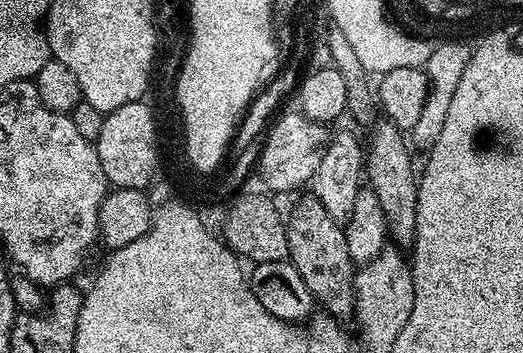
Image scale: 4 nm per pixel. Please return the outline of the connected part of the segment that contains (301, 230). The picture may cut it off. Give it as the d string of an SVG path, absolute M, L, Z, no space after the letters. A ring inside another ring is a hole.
M314 197L301 200L292 209L291 216L289 214L286 216L285 222L289 261L297 269L297 273L301 273L301 281L305 281L312 300L316 304L323 303L322 310L331 318L340 321L350 320L355 313L355 272L357 264L349 257L349 241L347 240L346 230L336 219L329 217L329 213L325 213L325 205L321 205L321 201Z

